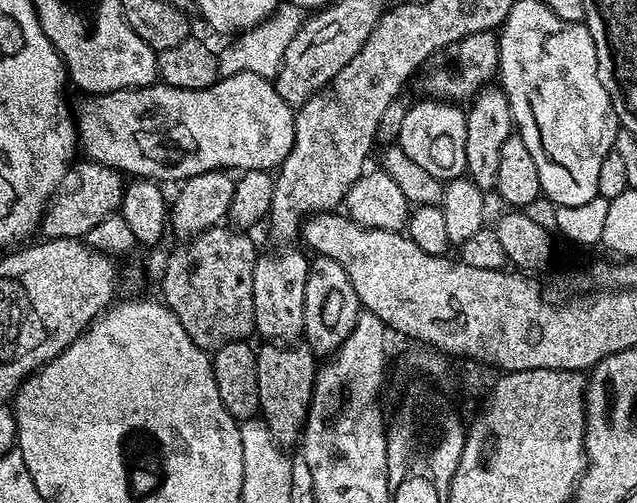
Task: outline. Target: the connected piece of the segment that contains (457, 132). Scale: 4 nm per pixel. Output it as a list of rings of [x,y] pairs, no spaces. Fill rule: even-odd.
[[[423,98],[423,101],[412,103],[405,114],[405,122],[401,122],[401,134],[397,146],[422,166],[424,170],[433,174],[433,178],[441,181],[456,180],[467,171],[467,159],[465,158],[465,138],[467,137],[467,114],[462,107],[446,100]]]

